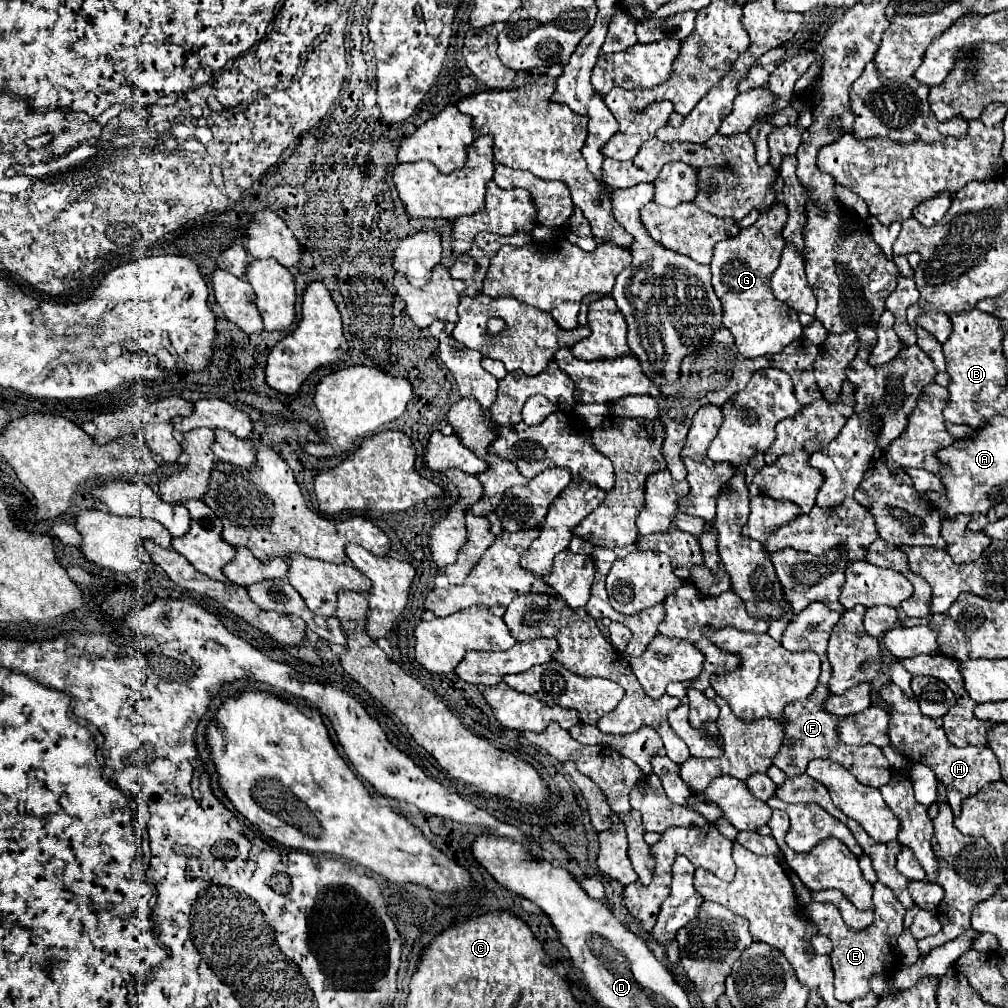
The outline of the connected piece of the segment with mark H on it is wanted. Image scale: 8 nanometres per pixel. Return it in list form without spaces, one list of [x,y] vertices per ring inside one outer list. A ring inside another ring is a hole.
[[[886,684],[880,690],[880,696],[886,704],[892,706],[892,712],[890,712],[892,722],[890,722],[890,728],[888,728],[892,746],[902,748],[902,752],[912,762],[922,762],[936,774],[936,778],[946,786],[948,804],[952,806],[954,814],[960,814],[960,802],[964,798],[968,798],[968,794],[976,794],[976,790],[980,790],[980,786],[1000,780],[998,758],[994,756],[994,752],[988,746],[984,746],[984,748],[978,748],[978,746],[956,748],[954,744],[950,744],[946,740],[946,734],[942,730],[942,722],[920,714],[920,708],[918,708],[916,700],[910,700],[894,684]]]

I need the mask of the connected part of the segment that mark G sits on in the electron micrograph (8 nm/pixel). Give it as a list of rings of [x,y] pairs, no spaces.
[[[774,202],[770,206],[770,210],[762,212],[760,218],[752,226],[740,230],[740,234],[736,238],[728,238],[724,242],[718,242],[714,248],[714,258],[712,258],[710,268],[712,268],[714,292],[724,306],[724,322],[722,324],[732,332],[740,354],[746,358],[758,358],[764,354],[782,352],[792,340],[802,336],[802,324],[798,320],[798,314],[792,308],[784,306],[780,300],[776,300],[770,290],[770,276],[778,268],[780,254],[786,244],[784,238],[780,238],[786,220],[788,220],[788,208],[782,202]]]

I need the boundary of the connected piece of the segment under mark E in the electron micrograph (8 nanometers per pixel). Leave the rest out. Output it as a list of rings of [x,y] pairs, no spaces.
[[[880,882],[874,884],[874,922],[870,930],[852,930],[840,916],[840,910],[834,904],[820,904],[812,902],[806,906],[808,916],[816,922],[818,932],[826,936],[832,942],[832,970],[834,970],[834,988],[836,998],[840,1002],[852,1002],[856,998],[862,998],[870,992],[870,980],[878,974],[884,974],[891,970],[892,965],[900,954],[897,943],[898,936],[902,934],[902,920],[904,920],[904,908],[900,902],[896,902],[892,890]]]

